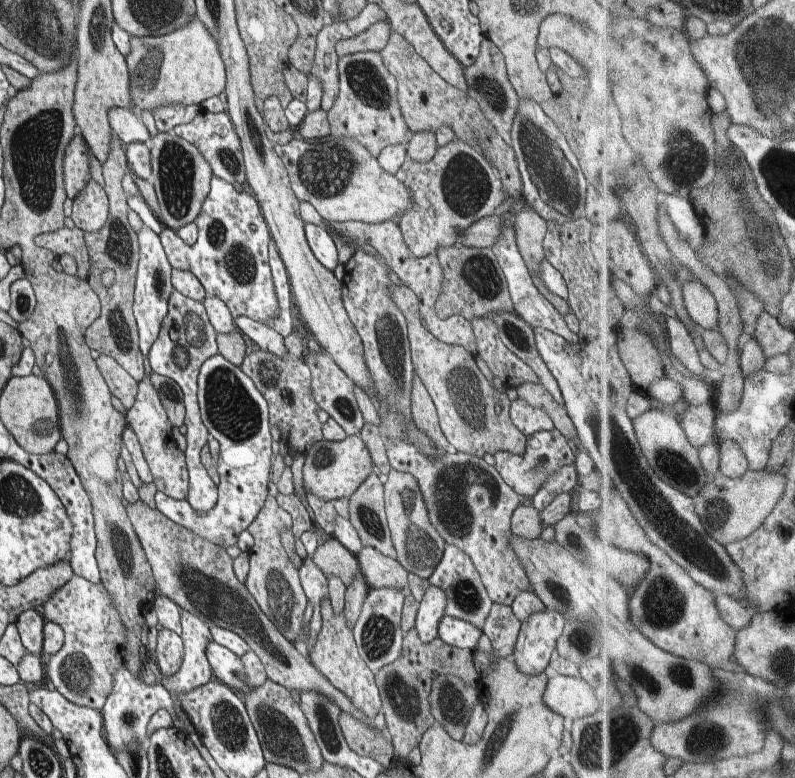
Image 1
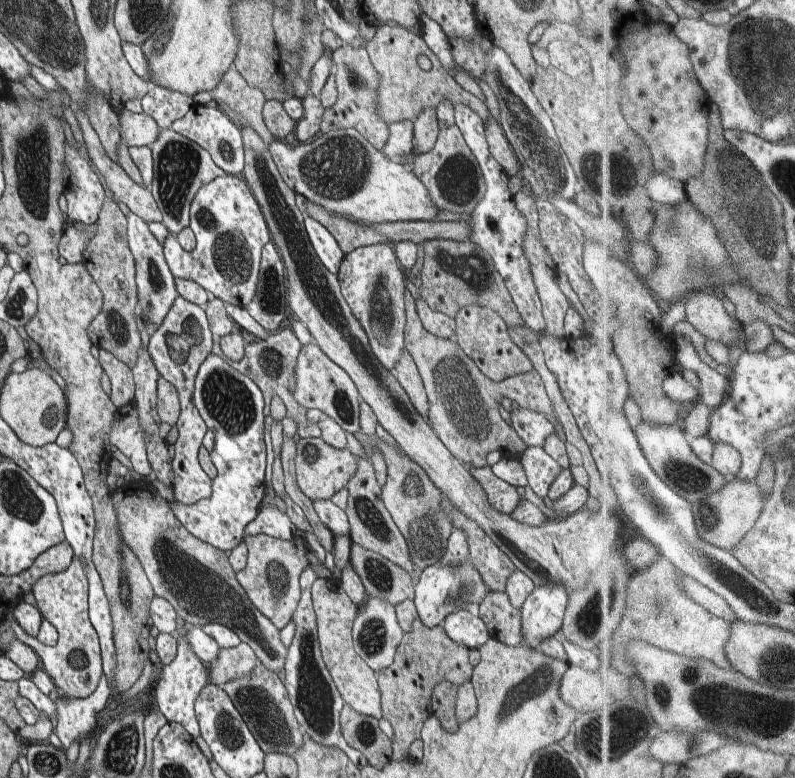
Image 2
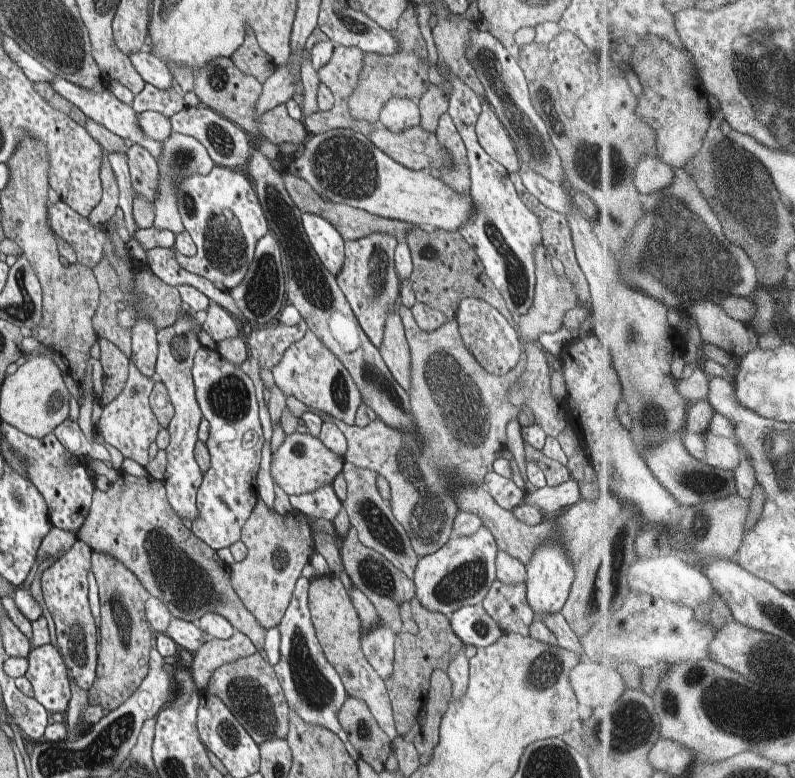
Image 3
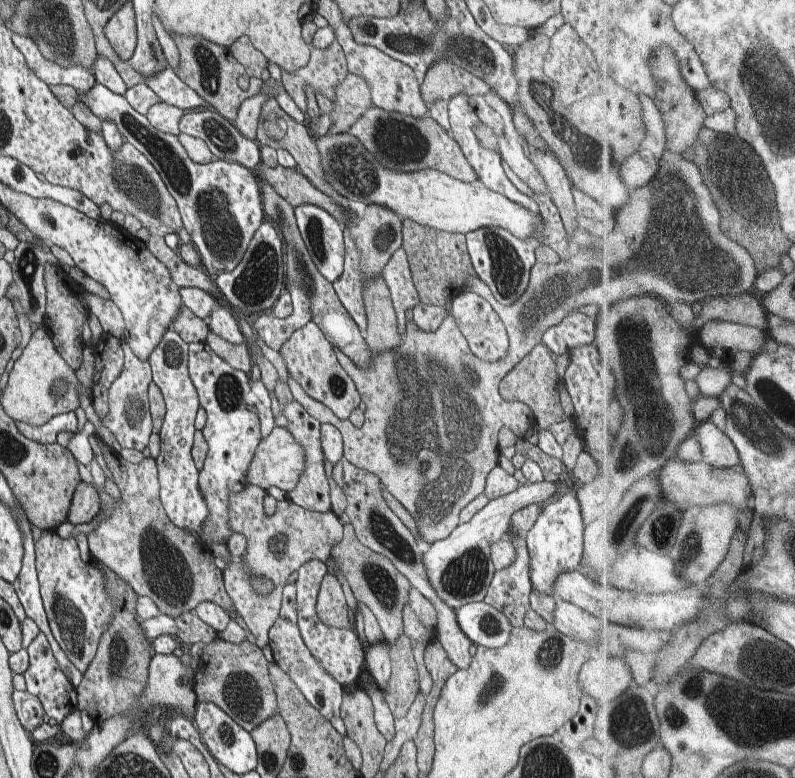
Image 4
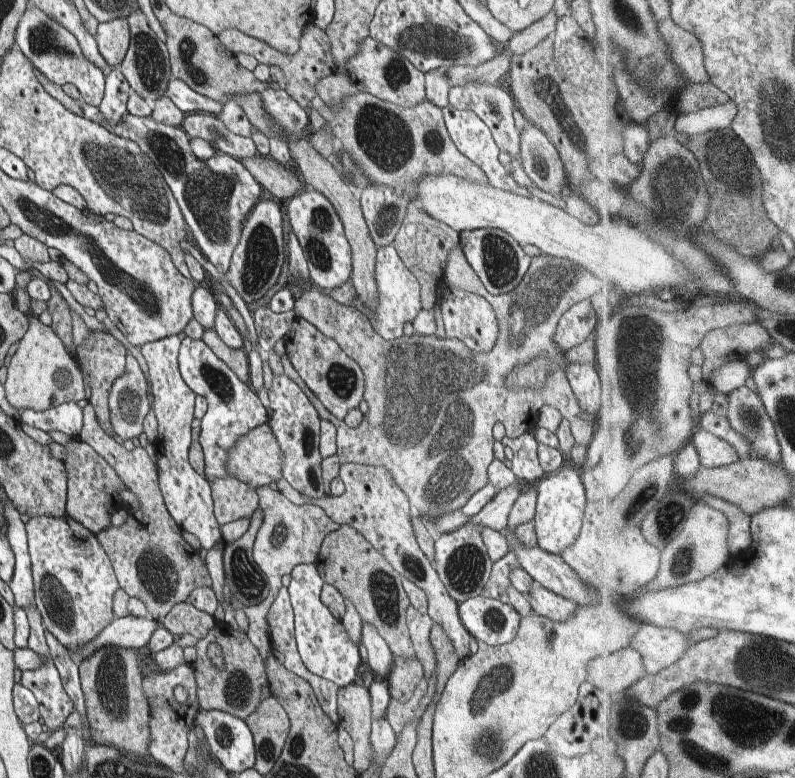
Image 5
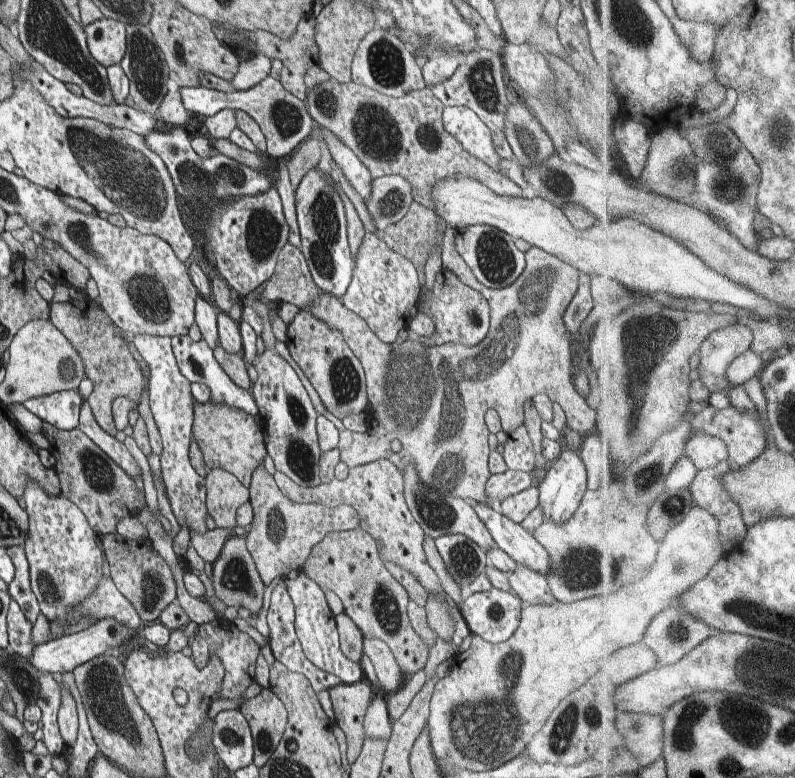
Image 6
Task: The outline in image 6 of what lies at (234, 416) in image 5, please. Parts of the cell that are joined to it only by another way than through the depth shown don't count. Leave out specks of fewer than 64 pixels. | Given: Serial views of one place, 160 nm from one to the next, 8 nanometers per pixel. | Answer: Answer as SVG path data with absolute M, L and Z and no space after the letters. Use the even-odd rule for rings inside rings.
M189 335L172 337L172 352L177 362L180 373L190 383L206 384L210 388L210 399L214 404L226 404L235 410L244 410L246 414L252 417L258 416L258 406L254 402L249 390L242 390L228 378L228 374L218 365L216 358L213 356L213 350L210 345L206 344L203 339L194 342Z

